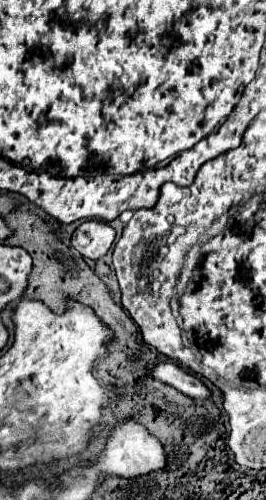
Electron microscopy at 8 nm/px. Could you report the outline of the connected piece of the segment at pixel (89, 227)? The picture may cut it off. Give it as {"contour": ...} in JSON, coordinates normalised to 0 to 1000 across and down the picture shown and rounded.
{"contour":[[[316,442],[271,470],[271,494],[331,518],[383,518],[421,494],[436,462],[391,442]]]}

